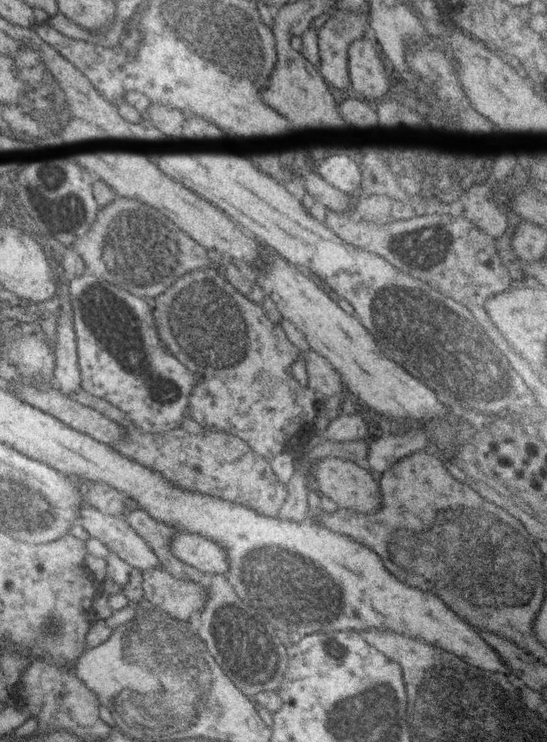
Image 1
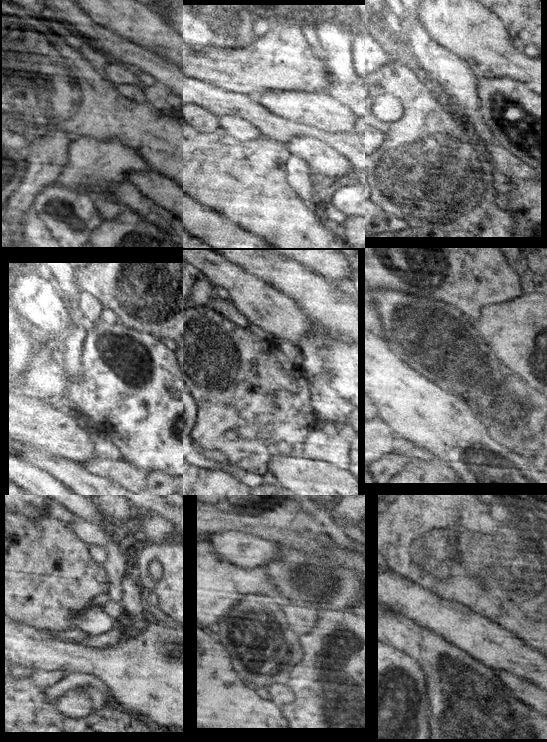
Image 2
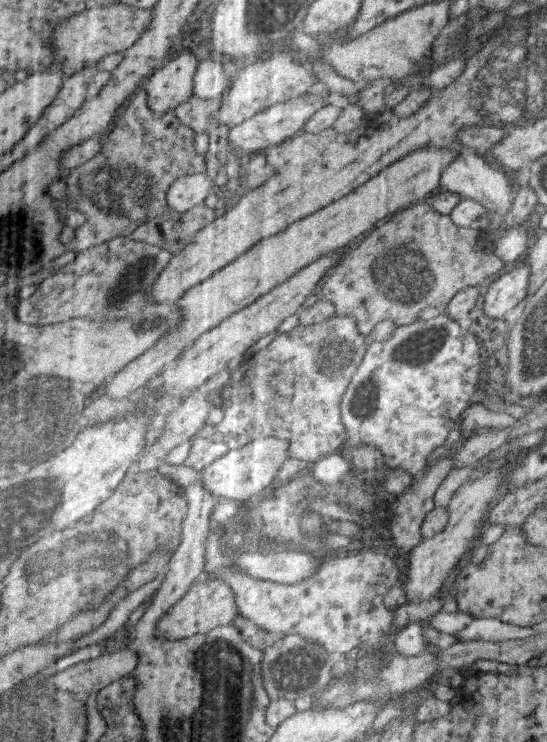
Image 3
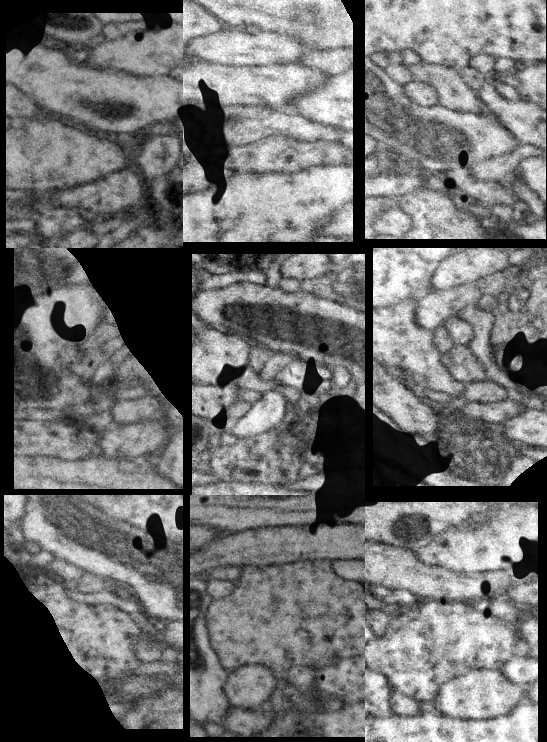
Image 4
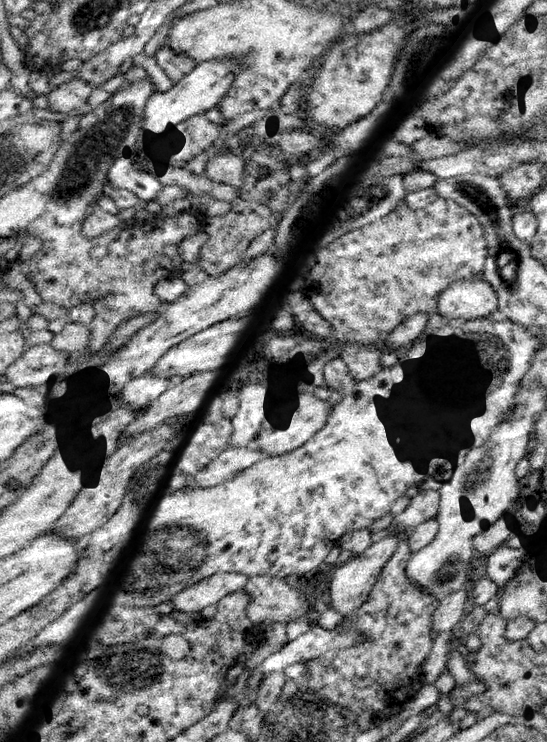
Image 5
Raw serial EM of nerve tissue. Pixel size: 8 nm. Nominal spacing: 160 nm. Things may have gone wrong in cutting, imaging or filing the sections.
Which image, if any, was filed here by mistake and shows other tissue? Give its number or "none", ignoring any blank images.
none

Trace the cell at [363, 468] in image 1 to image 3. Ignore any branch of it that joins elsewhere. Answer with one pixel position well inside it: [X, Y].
[240, 474]

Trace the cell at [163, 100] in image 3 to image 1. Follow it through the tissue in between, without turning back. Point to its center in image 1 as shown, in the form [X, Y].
[367, 78]

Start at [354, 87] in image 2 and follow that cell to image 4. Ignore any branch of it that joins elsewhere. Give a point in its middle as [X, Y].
[211, 403]

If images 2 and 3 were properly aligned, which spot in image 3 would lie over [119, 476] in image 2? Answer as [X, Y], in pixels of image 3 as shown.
[435, 461]

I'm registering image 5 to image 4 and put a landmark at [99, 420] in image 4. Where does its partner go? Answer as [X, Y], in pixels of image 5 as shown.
[31, 330]

